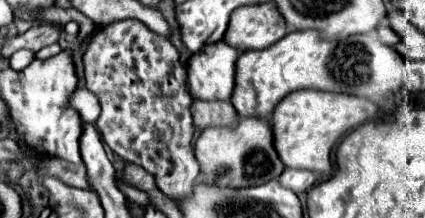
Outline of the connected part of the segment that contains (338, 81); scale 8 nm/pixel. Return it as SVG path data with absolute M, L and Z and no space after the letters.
M292 31L262 51L244 51L240 55L236 63L236 89L230 103L242 117L268 119L278 101L298 89L348 93L372 99L380 93L404 87L404 61L406 59L394 47L378 41L374 33L324 41L316 31Z

